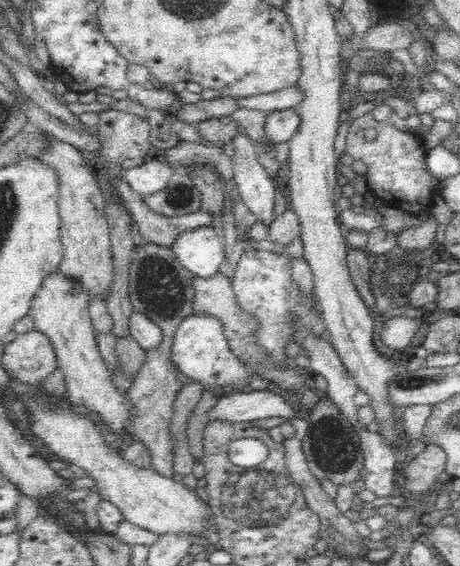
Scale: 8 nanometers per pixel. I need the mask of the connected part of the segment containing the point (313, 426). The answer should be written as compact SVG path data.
M321 396L317 404L305 415L307 434L301 441L310 472L318 481L329 479L336 486L354 485L363 469L364 456L358 434L353 425L342 415L338 406L328 397Z

